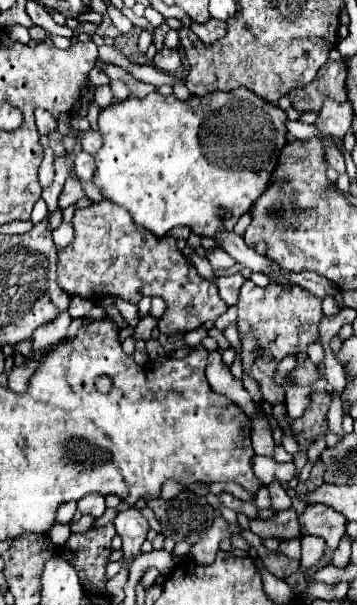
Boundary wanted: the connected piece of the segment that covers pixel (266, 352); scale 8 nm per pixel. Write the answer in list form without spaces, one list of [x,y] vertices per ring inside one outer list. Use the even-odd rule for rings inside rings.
[[[248,279],[248,281],[244,281],[244,285],[240,287],[236,327],[238,327],[238,335],[240,335],[240,343],[242,343],[242,349],[240,349],[242,367],[244,367],[244,373],[246,373],[246,375],[250,375],[254,381],[258,381],[260,391],[262,391],[262,395],[266,397],[266,401],[268,401],[270,405],[284,401],[284,389],[282,389],[282,385],[278,385],[278,383],[274,381],[274,373],[276,373],[280,361],[282,361],[286,355],[296,355],[296,353],[306,351],[308,345],[314,343],[314,341],[322,341],[320,329],[318,329],[322,317],[324,317],[324,313],[322,313],[322,299],[310,295],[308,291],[300,289],[298,285],[294,285],[292,289],[282,287],[282,285],[276,285],[276,283],[270,283],[270,285],[266,285],[266,287],[256,287],[256,285]]]

